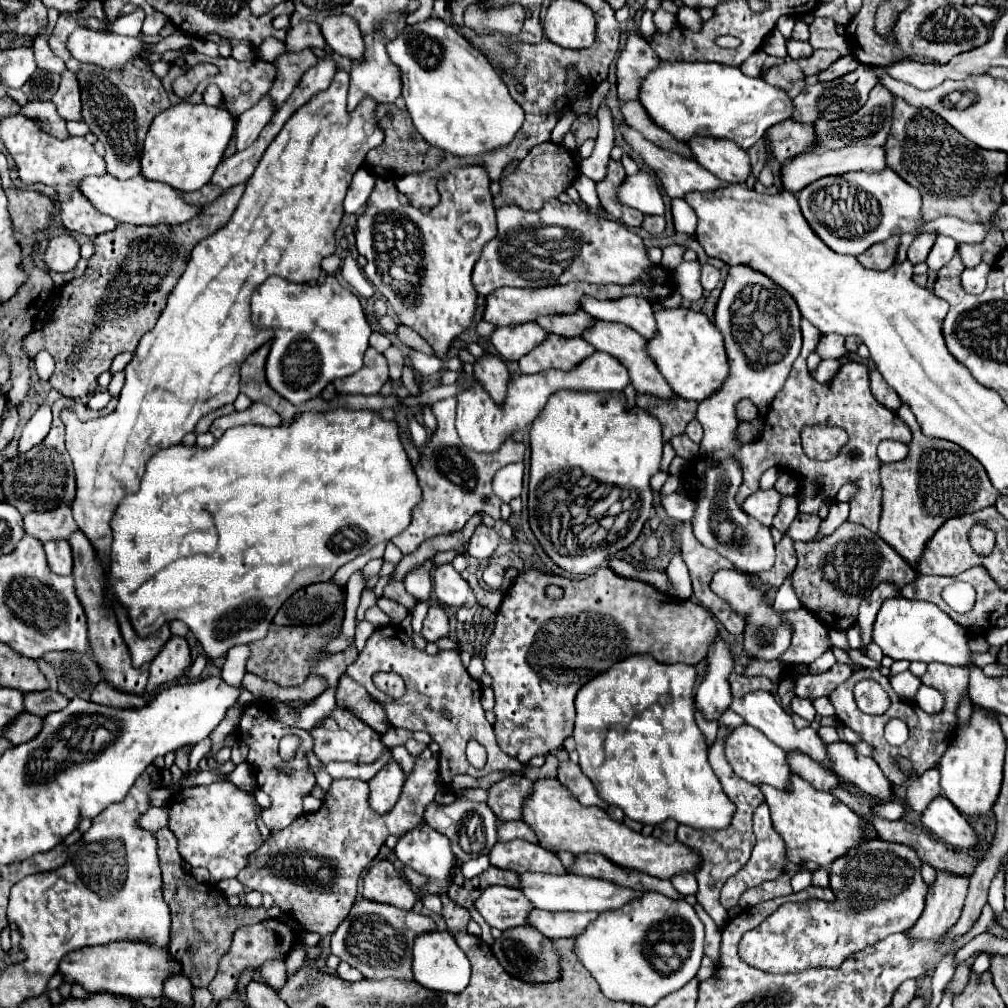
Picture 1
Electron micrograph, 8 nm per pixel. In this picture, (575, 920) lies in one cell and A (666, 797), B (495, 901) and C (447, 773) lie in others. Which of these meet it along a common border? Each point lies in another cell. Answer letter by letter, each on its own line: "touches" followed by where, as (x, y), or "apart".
A: apart
B: touches (529, 915)
C: apart

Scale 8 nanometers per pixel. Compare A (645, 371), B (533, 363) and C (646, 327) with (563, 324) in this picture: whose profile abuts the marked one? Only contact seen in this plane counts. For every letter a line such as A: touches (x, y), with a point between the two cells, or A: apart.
A: touches (589, 328)
B: touches (564, 337)
C: touches (587, 313)

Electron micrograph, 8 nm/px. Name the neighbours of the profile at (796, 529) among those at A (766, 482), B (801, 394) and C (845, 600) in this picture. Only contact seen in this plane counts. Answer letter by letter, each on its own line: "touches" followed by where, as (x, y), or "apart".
A: apart
B: touches (809, 513)
C: touches (806, 541)

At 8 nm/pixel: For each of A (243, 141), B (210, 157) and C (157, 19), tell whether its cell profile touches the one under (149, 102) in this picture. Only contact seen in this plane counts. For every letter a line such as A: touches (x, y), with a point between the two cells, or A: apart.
A: apart
B: touches (145, 137)
C: apart

